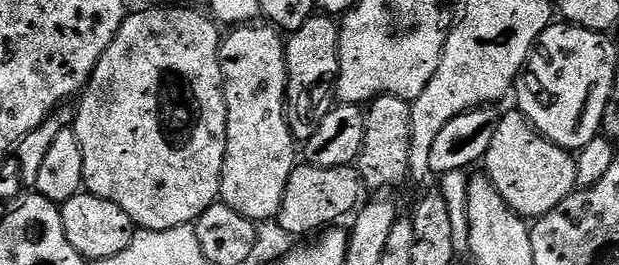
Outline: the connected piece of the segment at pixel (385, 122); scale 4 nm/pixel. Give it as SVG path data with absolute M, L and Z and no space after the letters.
M389 93L376 97L367 106L364 118L364 142L362 151L354 162L354 168L360 174L363 184L372 191L388 191L391 185L400 185L409 180L410 163L410 115L412 106Z

